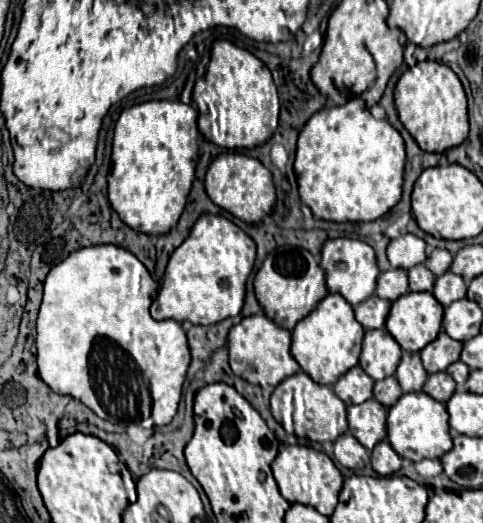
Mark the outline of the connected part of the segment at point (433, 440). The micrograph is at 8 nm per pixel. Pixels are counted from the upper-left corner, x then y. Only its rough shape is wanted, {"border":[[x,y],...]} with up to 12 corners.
{"border":[[424,391],[390,407],[390,445],[414,463],[452,449],[446,405]]}

